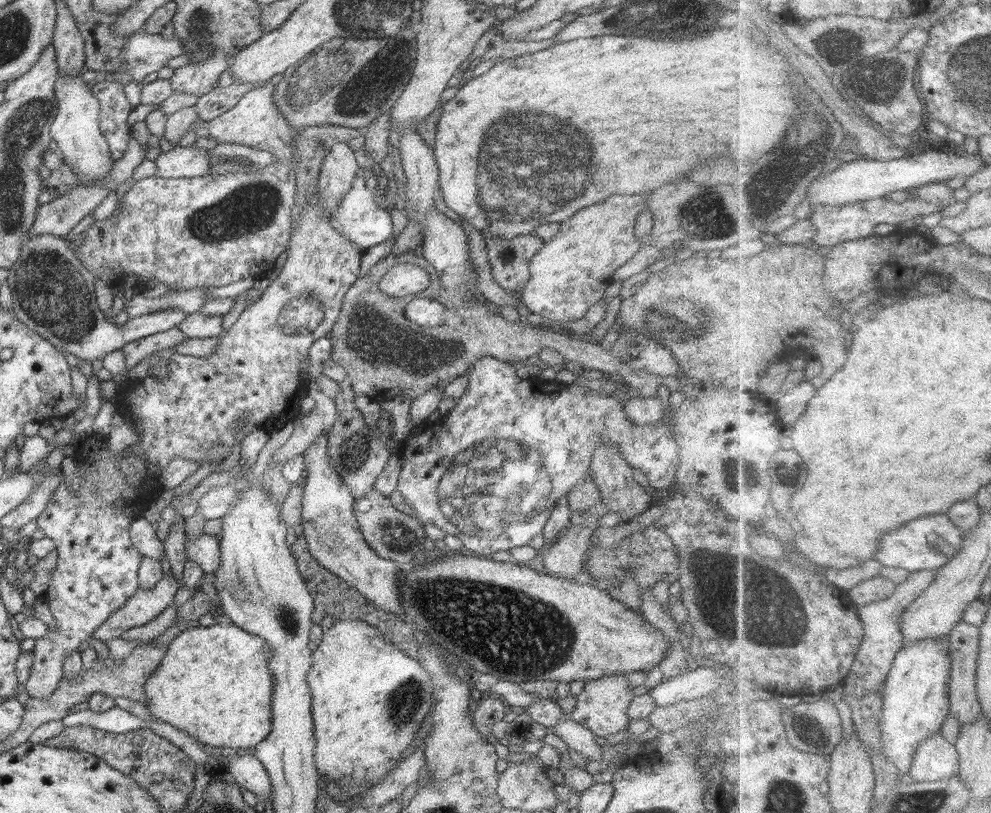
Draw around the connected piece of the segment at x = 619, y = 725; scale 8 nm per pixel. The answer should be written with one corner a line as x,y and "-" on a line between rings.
625,674
608,675
593,681
585,681
583,691
576,696
576,705
570,718
589,728
596,736
610,736
626,730
629,718
627,710
635,693

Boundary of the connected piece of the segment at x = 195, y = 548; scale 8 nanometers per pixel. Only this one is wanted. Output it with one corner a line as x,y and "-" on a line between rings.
203,534
185,541
187,560
197,562
203,571
214,573
221,565
219,539
214,535

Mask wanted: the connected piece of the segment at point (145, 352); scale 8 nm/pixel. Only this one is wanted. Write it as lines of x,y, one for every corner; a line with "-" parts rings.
177,327
159,334
152,334
147,338
140,338
126,344
121,351
125,356
128,371
135,368
139,362
162,350
172,349
186,340
186,335

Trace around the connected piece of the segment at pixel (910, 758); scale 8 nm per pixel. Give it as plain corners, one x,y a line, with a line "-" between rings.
927,638
908,644
898,653
887,680
881,720
882,752
902,773
910,774
923,740
942,731
952,714
953,654
944,641

